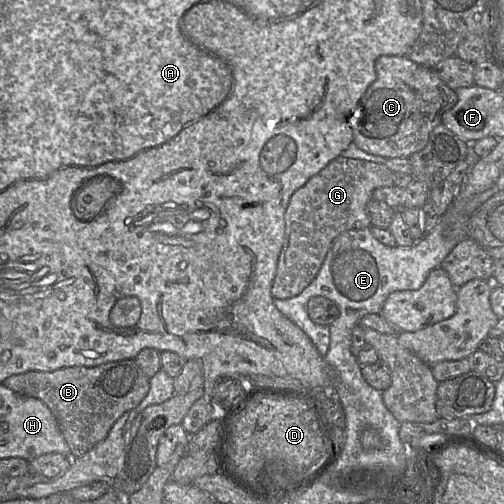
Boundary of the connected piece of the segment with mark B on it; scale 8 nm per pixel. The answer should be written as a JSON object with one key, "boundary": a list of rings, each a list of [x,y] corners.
{"boundary":[[[135,359],[108,362],[95,367],[66,367],[51,372],[28,371],[12,375],[1,384],[17,394],[37,398],[46,404],[69,446],[71,458],[82,456],[103,441],[113,424],[124,413],[138,406],[149,391],[149,378],[139,368]]]}

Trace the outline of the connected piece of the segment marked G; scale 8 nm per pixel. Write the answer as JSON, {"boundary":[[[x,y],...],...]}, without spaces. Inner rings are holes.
{"boundary":[[[338,156],[325,168],[296,190],[284,215],[285,235],[278,258],[276,276],[271,294],[276,299],[289,299],[299,295],[317,276],[333,240],[341,233],[372,226],[366,206],[375,189],[394,186],[393,172],[385,165],[366,160]]]}

